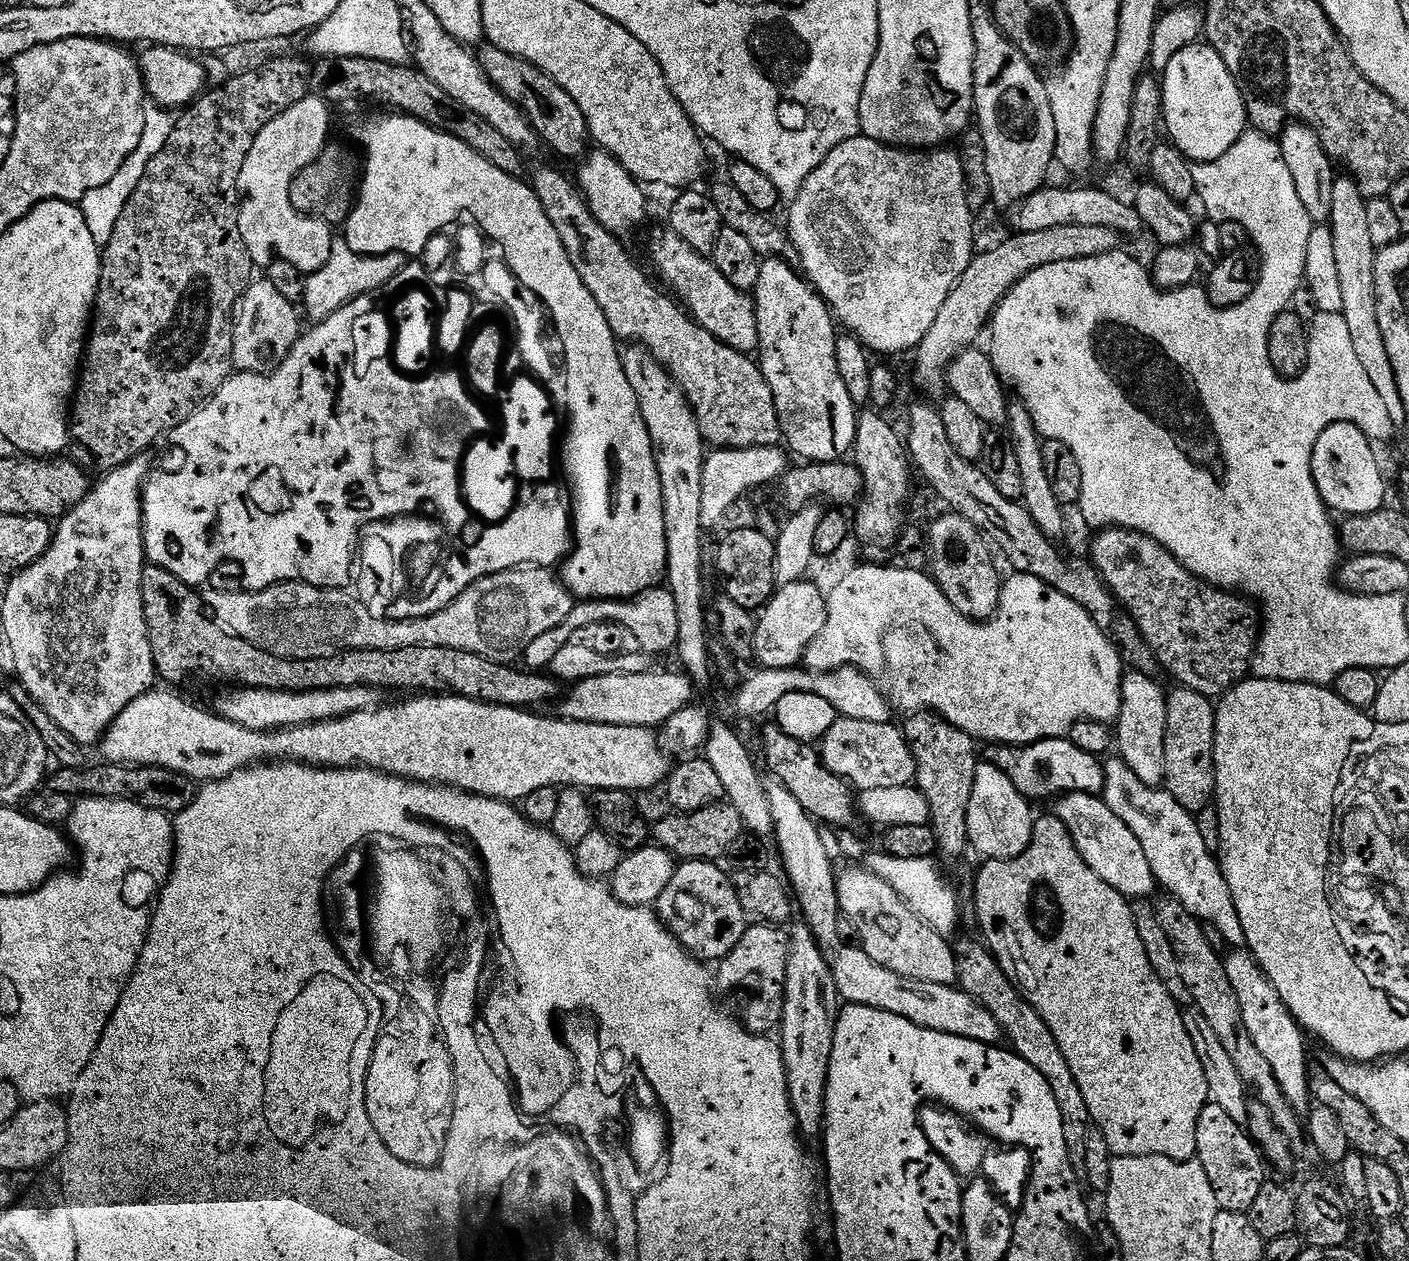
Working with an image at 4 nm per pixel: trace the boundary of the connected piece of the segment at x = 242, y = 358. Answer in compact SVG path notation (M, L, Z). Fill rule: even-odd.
M266 278L253 279L234 313L232 325L232 366L237 373L259 372L267 374L290 354L302 335L300 328L301 313L296 313L297 305L282 298L278 290Z

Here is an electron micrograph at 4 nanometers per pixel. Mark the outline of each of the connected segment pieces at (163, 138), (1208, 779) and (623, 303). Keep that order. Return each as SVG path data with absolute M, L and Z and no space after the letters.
M160 106L145 107L144 133L142 142L138 142L138 150L134 150L134 154L130 154L130 158L122 162L122 170L118 170L118 174L114 174L114 178L110 178L106 186L98 186L98 190L90 190L84 195L84 199L79 201L79 210L86 218L86 226L100 249L103 250L110 242L110 238L114 238L114 226L118 226L118 218L122 218L122 210L126 210L126 202L130 202L130 194L138 190L138 182L142 182L146 174L146 166L150 166L150 162L160 153L162 146L166 146L177 121L177 117L171 116L170 113L172 112Z
M1183 686L1173 687L1173 692L1167 693L1168 698L1168 717L1166 718L1166 730L1164 731L1164 745L1166 746L1166 770L1164 771L1163 787L1167 789L1170 795L1175 798L1186 811L1197 814L1209 807L1213 803L1216 794L1216 763L1214 762L1214 746L1216 745L1216 709L1213 701L1209 697L1198 694L1192 688Z
M540 168L530 177L530 183L538 202L542 202L542 210L546 210L546 218L550 218L554 230L558 230L558 238L562 238L562 246L566 246L566 254L570 262L574 262L578 278L586 282L590 294L594 294L594 302L602 306L602 314L606 314L610 330L621 341L639 342L645 348L649 348L657 362L676 379L676 385L683 390L689 406L694 410L705 441L716 450L770 448L779 445L782 433L778 410L774 394L770 390L770 382L766 382L759 363L751 355L734 350L718 338L714 338L714 334L710 334L702 325L696 323L659 283L656 285L654 281L648 280L647 274L632 261L631 254L620 245L621 237L606 230L606 226L602 226L602 222L594 218L584 193L580 191L573 177L571 180L566 173L559 172L556 168Z

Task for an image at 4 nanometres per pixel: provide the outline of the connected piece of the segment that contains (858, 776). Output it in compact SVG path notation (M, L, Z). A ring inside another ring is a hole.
M837 718L823 738L818 751L824 765L856 790L887 790L889 786L909 787L916 778L916 759L895 723L862 722L854 718Z

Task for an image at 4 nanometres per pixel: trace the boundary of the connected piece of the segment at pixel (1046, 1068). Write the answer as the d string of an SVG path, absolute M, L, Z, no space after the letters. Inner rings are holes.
M957 939L954 944L956 953L956 979L958 987L967 995L976 999L982 1007L997 1019L1006 1040L1012 1044L1011 1051L1021 1056L1050 1086L1054 1094L1054 1102L1058 1102L1058 1110L1062 1114L1062 1138L1066 1138L1068 1160L1073 1168L1083 1169L1086 1158L1086 1138L1094 1130L1090 1110L1086 1110L1086 1098L1082 1098L1082 1090L1078 1090L1078 1082L1074 1082L1074 1074L1070 1074L1070 1066L1046 1022L1034 1010L1034 1006L1027 1003L1020 994L1020 989L1009 980L1002 970L995 956L983 943L975 944L972 940Z

